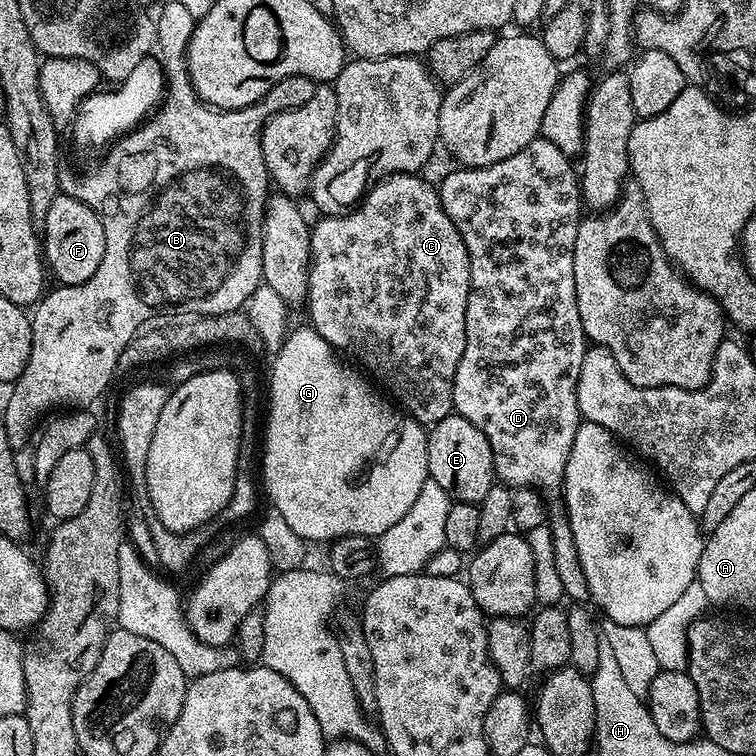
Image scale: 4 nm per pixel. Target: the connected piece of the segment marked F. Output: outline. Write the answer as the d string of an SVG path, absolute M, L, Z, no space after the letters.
M56 196L42 221L42 256L47 271L53 272L61 285L81 284L98 270L102 254L106 254L106 230L102 230L98 214L78 198Z

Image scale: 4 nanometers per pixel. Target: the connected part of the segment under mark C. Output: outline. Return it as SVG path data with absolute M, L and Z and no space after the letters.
M400 172L397 176L385 176L365 194L364 199L352 211L346 212L342 216L324 216L311 225L306 309L308 308L308 316L312 319L309 320L310 327L331 348L335 348L337 353L343 354L345 357L353 356L357 360L355 363L377 385L385 384L392 391L390 393L391 399L403 411L414 417L419 424L431 426L442 422L442 418L453 415L454 412L452 406L454 374L458 368L458 362L462 358L462 350L466 346L466 302L472 283L470 282L470 260L466 246L462 242L462 234L458 234L454 222L450 222L446 210L442 210L439 191L433 185L431 188L422 177L423 175L410 172Z

